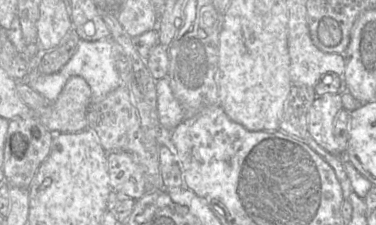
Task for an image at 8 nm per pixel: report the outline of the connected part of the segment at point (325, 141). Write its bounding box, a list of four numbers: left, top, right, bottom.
[308,94,343,156]

